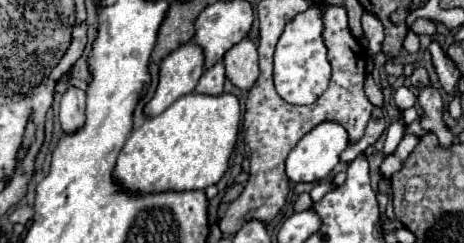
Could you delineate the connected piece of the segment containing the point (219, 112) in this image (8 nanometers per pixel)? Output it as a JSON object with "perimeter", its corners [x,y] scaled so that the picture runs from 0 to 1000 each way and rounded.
{"perimeter":[[[401,387],[280,551],[254,642],[246,733],[280,790],[440,782],[466,757],[491,700],[513,519],[517,420],[504,387]]]}

